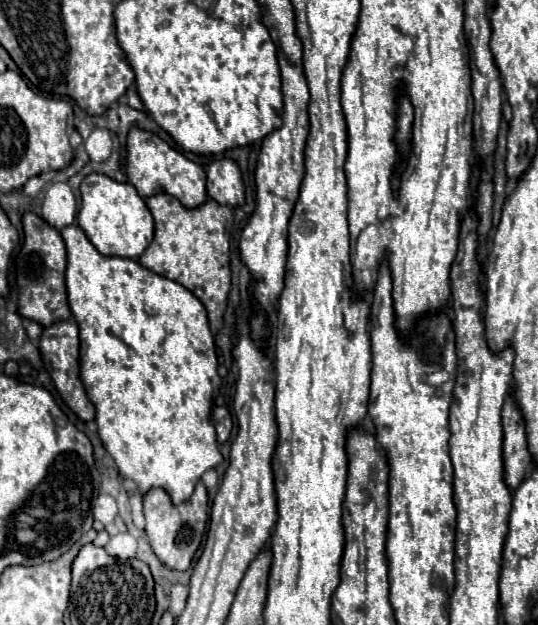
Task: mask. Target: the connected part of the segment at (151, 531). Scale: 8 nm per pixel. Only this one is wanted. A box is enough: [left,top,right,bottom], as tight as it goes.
[143,481,209,571]

